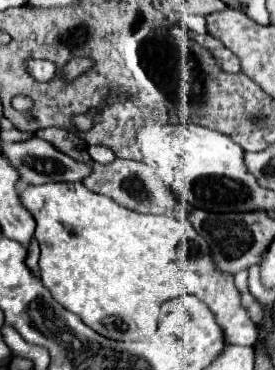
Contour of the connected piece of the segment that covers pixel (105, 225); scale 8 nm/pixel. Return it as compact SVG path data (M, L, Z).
M81 182L25 186L19 192L19 198L37 222L35 240L41 246L39 278L43 286L63 308L77 314L97 334L103 334L111 340L145 338L149 328L147 320L151 320L151 316L157 320L159 306L163 302L179 298L181 294L193 294L203 298L207 308L211 308L215 314L217 324L223 328L225 344L253 346L257 328L239 304L239 290L235 288L233 278L215 270L211 264L211 254L207 252L207 242L195 232L189 220L131 212L103 194L89 192Z

